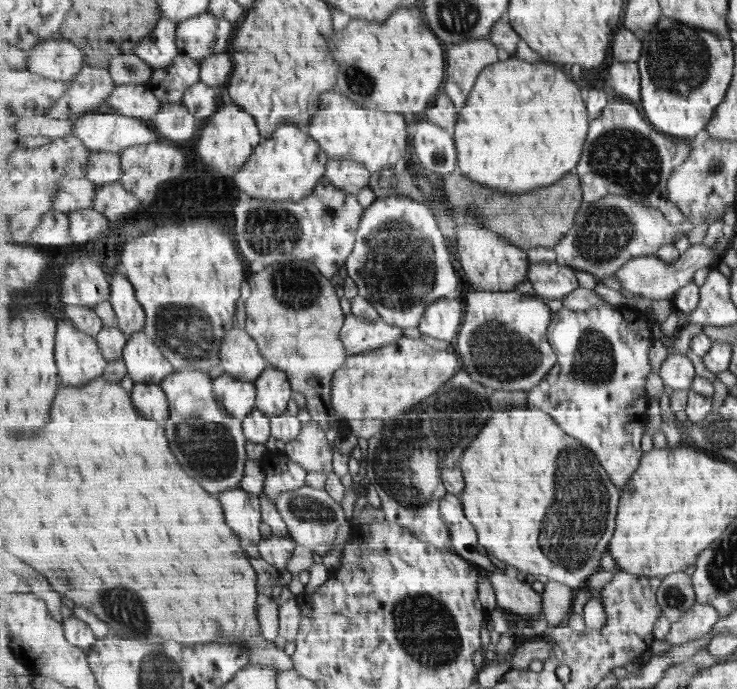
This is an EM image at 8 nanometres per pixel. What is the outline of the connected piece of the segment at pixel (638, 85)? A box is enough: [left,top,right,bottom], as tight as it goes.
[611,62,642,105]

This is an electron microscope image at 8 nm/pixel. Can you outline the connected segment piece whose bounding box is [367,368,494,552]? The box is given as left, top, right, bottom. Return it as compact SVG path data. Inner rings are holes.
M461 368L443 388L433 396L415 405L407 414L402 414L394 421L385 423L381 432L368 441L367 478L381 501L381 510L385 519L399 524L413 532L422 541L436 545L441 550L452 549L452 532L441 516L440 502L449 494L444 485L445 469L459 468L459 460L475 436L487 425L494 411L489 406L491 390L471 378L471 374Z

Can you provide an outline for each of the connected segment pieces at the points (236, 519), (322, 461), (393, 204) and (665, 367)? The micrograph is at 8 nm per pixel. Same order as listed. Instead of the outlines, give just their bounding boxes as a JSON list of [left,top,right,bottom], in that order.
[[218,486,263,546],[285,420,336,474],[346,196,461,328],[658,355,697,390]]

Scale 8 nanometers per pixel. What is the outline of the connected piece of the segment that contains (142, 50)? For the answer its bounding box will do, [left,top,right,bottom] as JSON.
[134,18,182,69]

